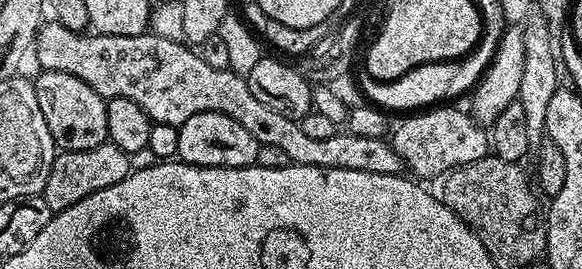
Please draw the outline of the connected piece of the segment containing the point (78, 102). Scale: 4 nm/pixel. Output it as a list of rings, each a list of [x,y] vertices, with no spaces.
[[[40,70],[37,73],[34,83],[38,94],[38,110],[42,110],[46,126],[50,126],[50,134],[57,149],[73,152],[109,143],[105,97],[86,86],[82,78],[74,78],[74,74],[62,74],[58,70]]]

